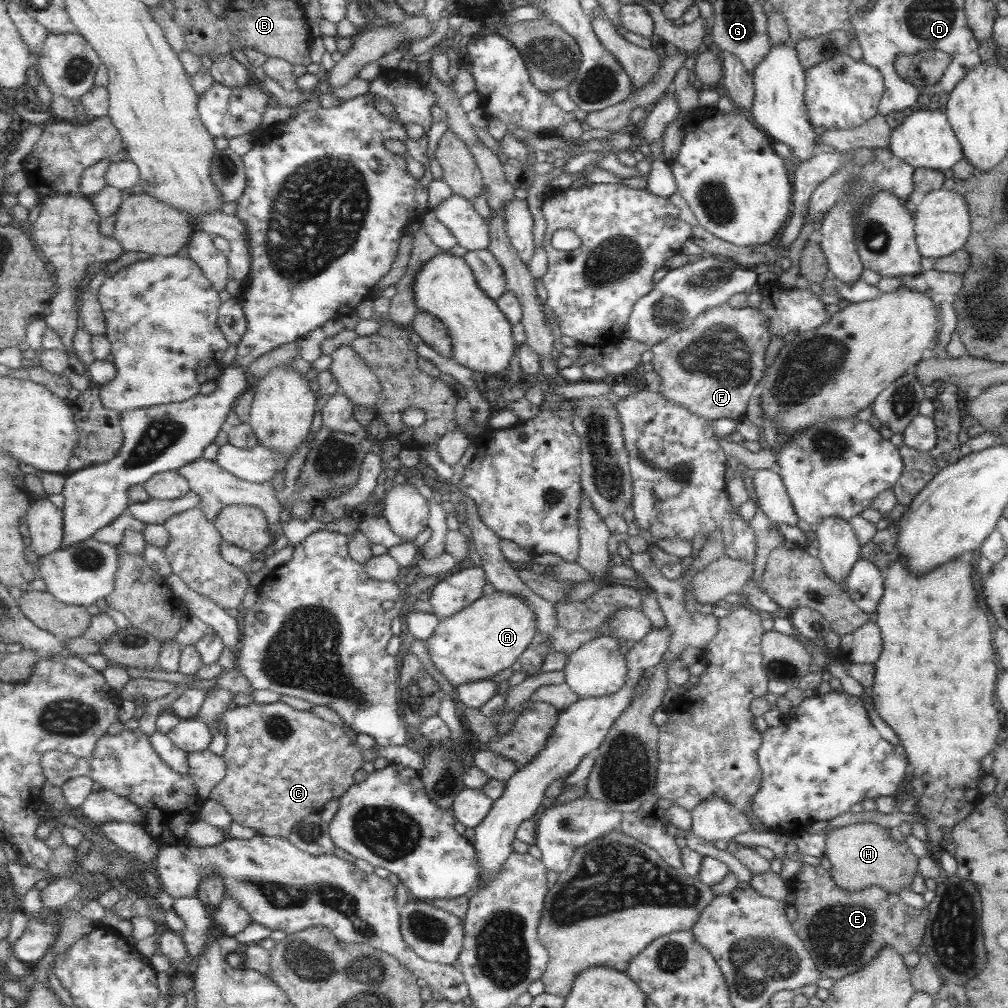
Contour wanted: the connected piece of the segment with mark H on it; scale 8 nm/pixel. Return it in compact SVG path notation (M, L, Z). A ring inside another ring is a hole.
M872 822L847 824L830 830L824 840L823 855L831 865L828 873L831 881L845 891L875 886L897 895L901 889L909 888L917 872L918 858L904 841L891 841L889 828Z

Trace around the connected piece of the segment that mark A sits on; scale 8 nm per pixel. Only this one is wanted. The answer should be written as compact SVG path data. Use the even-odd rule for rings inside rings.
M496 591L449 618L441 618L433 636L425 644L437 670L457 688L491 679L504 668L512 668L539 633L536 620L535 611L522 596Z

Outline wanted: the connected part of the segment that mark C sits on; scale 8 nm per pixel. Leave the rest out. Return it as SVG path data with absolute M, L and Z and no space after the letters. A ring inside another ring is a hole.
M252 702L224 712L228 747L224 754L227 763L225 778L211 793L210 798L227 807L233 821L267 836L288 836L299 822L315 813L322 813L332 800L340 800L355 784L353 774L365 764L358 745L349 740L343 727L327 722L312 710L297 710L285 702Z

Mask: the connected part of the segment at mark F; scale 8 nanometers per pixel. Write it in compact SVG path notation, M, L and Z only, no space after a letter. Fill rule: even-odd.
M727 303L709 308L703 311L689 328L652 345L654 357L651 364L653 370L662 376L662 383L656 391L667 400L691 410L699 418L711 421L726 418L735 421L735 418L745 414L751 392L765 369L763 356L769 339L768 318L758 308L733 308Z

